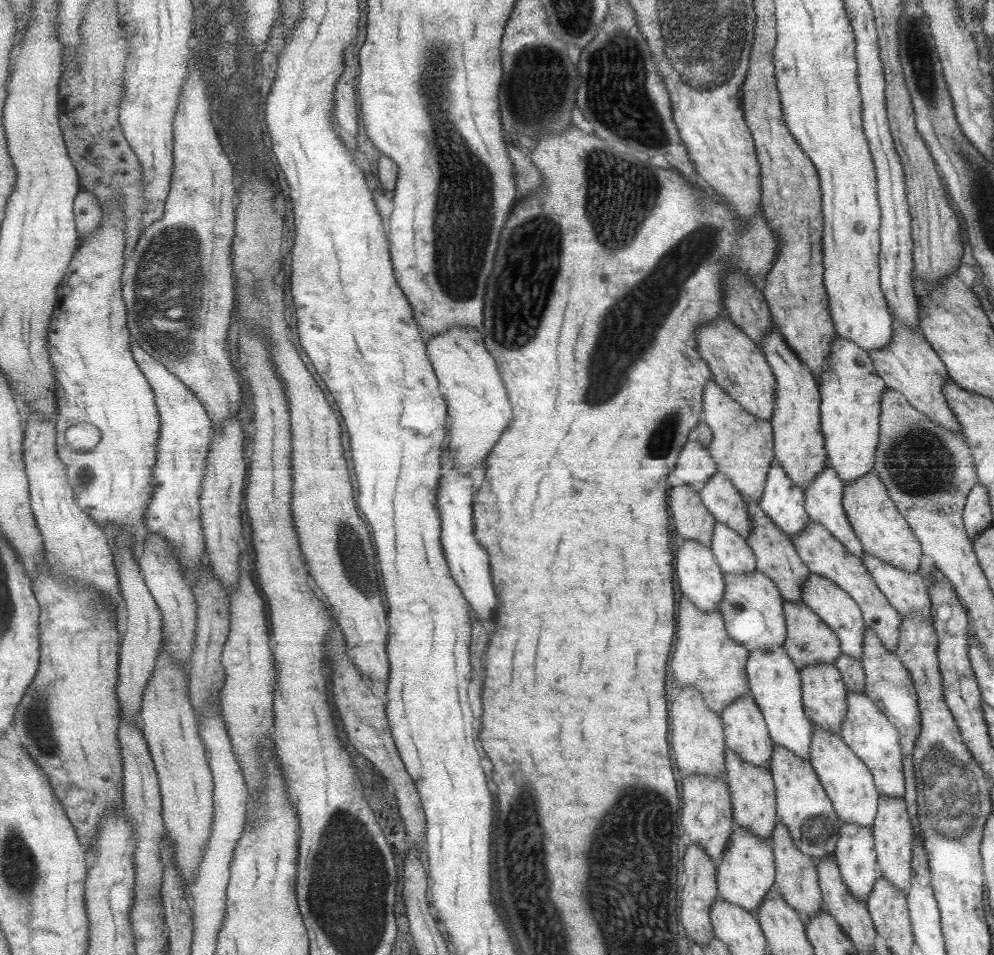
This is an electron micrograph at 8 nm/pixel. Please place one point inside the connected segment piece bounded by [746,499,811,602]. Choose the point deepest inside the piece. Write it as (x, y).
(777, 558)

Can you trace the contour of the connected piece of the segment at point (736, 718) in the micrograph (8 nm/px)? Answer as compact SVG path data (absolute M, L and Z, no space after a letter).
M748 694L740 696L738 700L732 700L732 704L728 704L719 716L723 722L725 745L732 748L744 762L748 762L752 766L769 768L774 742L770 738L765 718L758 708L755 698Z

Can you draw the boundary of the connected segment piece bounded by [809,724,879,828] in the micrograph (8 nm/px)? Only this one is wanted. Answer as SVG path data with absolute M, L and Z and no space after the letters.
M813 724L809 751L809 762L821 780L838 818L846 824L871 828L877 814L879 793L873 774L864 761L842 740L840 734L824 730L818 724Z

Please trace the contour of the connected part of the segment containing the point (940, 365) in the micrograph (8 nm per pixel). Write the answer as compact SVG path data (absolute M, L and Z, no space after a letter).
M892 315L892 338L884 348L870 352L868 355L872 358L876 372L881 379L884 379L887 387L900 392L916 410L924 412L932 422L940 424L948 432L962 432L960 422L952 412L942 391L944 382L949 378L946 365L922 332L904 326L896 316Z

